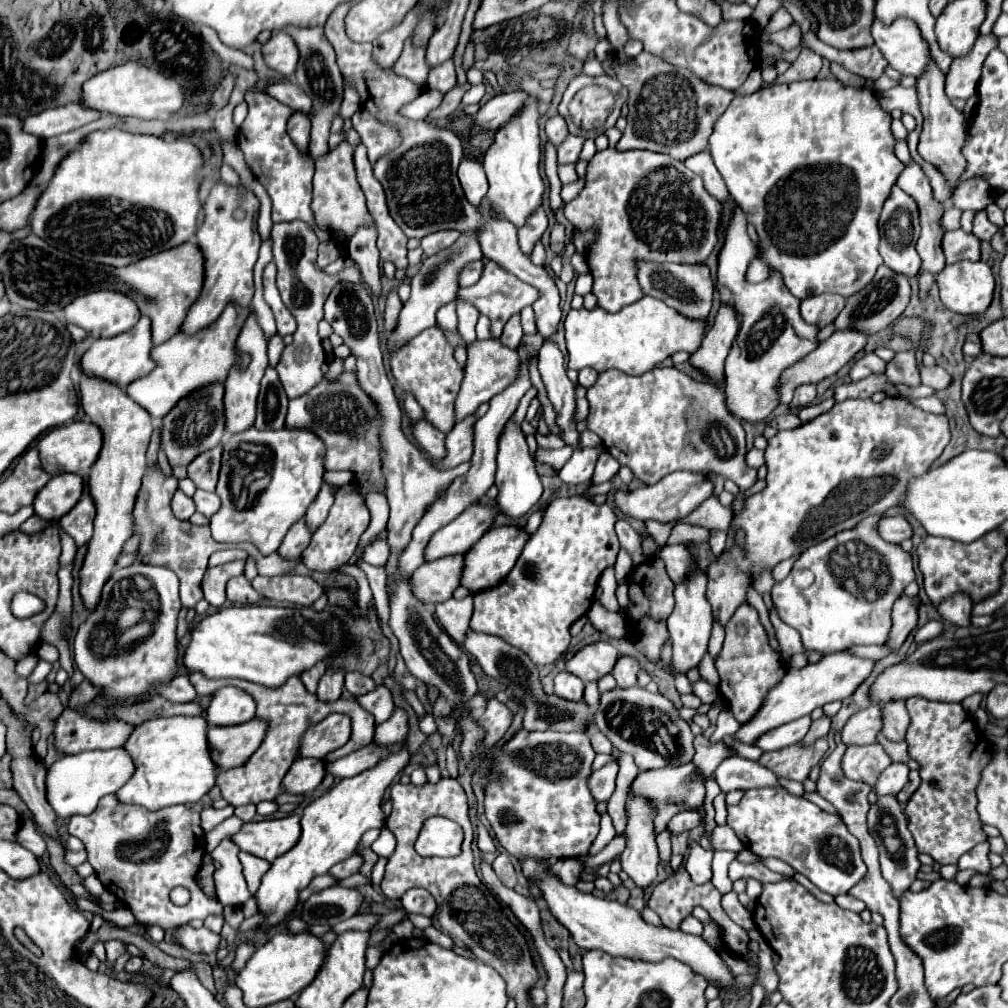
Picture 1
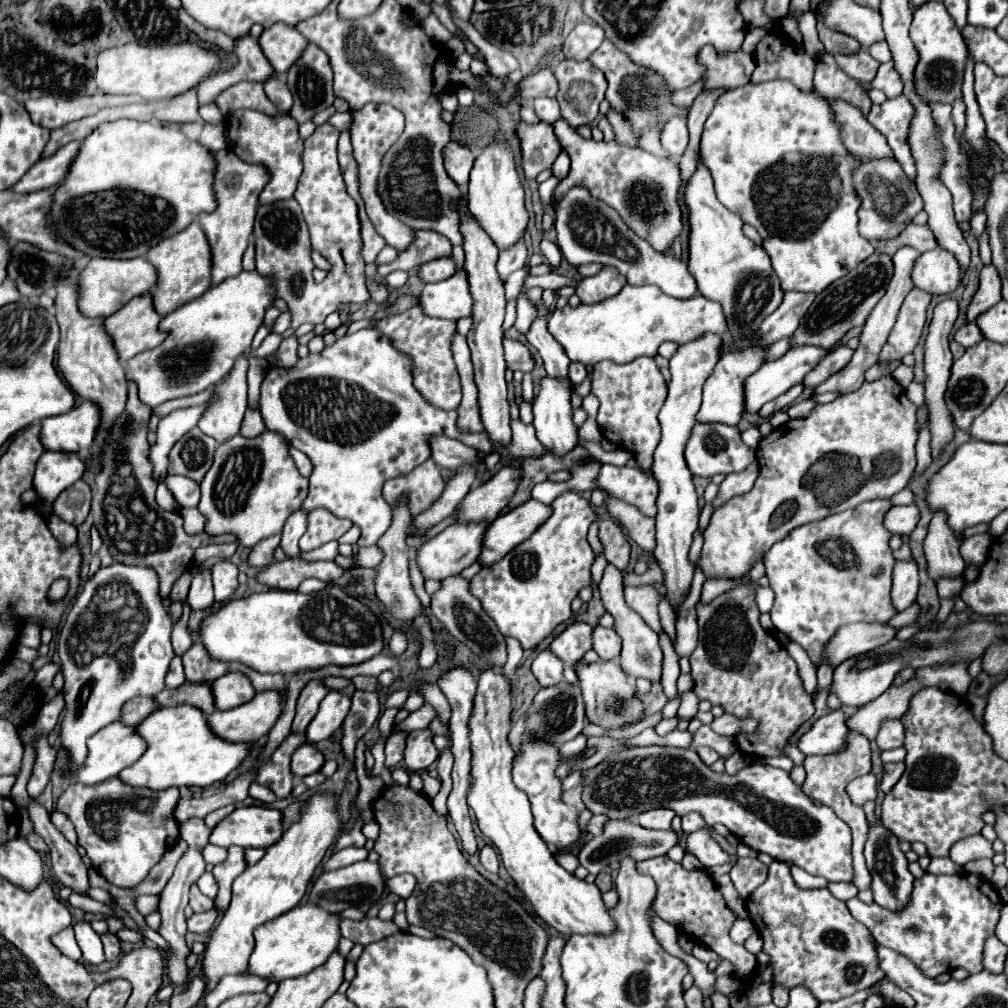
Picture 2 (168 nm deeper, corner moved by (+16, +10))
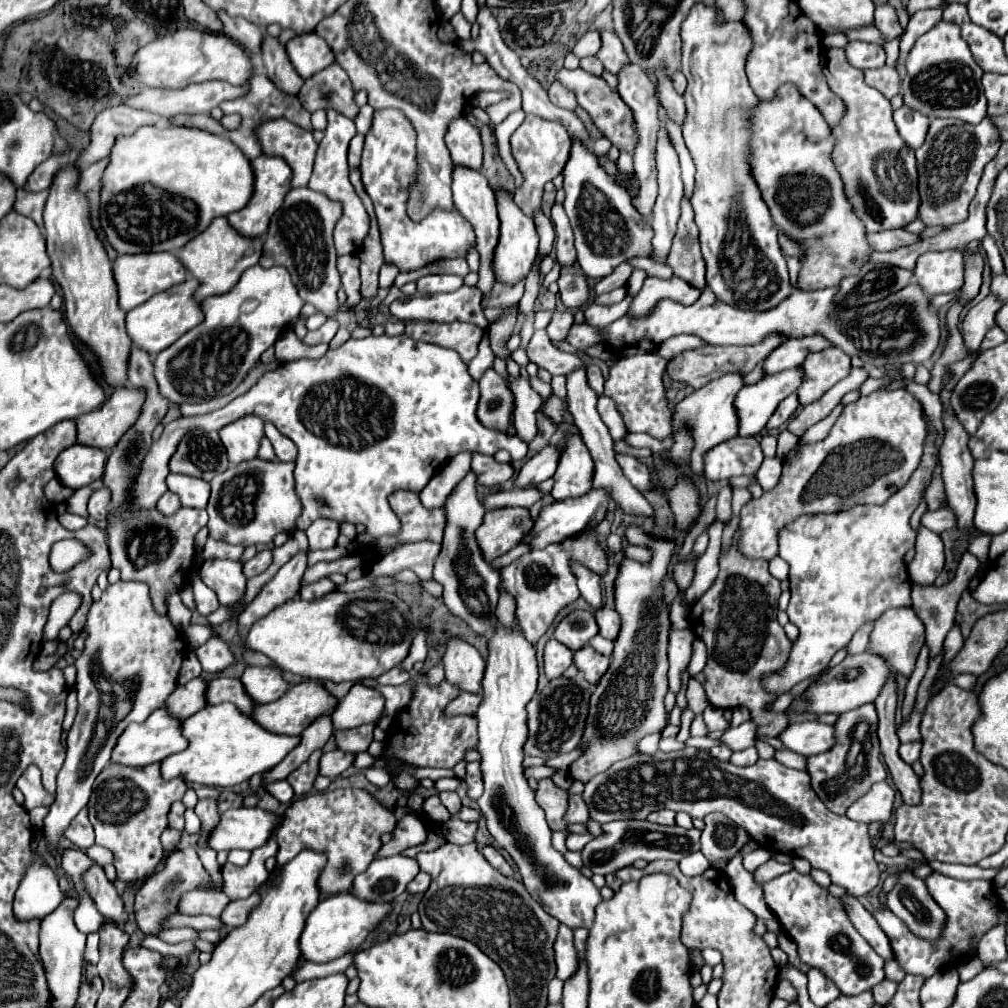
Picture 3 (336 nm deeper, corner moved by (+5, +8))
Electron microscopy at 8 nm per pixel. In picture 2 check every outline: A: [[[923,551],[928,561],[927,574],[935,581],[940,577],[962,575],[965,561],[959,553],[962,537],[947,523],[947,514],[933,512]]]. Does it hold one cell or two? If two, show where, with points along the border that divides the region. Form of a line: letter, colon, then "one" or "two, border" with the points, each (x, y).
A: one

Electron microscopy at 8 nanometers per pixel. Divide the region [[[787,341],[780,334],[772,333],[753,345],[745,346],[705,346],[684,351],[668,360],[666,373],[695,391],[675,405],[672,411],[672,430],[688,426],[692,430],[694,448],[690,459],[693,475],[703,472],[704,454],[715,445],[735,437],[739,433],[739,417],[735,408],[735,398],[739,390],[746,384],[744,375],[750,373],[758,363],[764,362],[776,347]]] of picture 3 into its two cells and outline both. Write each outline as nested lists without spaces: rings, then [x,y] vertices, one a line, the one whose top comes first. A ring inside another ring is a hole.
[[[772,333],[766,335],[766,338],[753,345],[745,346],[705,346],[693,349],[691,351],[684,351],[668,360],[666,373],[676,380],[688,387],[693,387],[694,390],[701,389],[707,383],[712,382],[712,379],[718,379],[721,375],[725,374],[741,374],[747,375],[753,370],[758,363],[764,362],[771,352],[776,347],[787,341],[787,338],[781,337],[780,334]]]
[[[732,373],[721,375],[675,405],[672,411],[672,430],[678,430],[682,426],[688,426],[692,430],[694,448],[692,448],[690,468],[693,475],[702,474],[704,465],[702,458],[707,451],[738,435],[739,417],[735,408],[735,398],[745,384],[744,375]]]

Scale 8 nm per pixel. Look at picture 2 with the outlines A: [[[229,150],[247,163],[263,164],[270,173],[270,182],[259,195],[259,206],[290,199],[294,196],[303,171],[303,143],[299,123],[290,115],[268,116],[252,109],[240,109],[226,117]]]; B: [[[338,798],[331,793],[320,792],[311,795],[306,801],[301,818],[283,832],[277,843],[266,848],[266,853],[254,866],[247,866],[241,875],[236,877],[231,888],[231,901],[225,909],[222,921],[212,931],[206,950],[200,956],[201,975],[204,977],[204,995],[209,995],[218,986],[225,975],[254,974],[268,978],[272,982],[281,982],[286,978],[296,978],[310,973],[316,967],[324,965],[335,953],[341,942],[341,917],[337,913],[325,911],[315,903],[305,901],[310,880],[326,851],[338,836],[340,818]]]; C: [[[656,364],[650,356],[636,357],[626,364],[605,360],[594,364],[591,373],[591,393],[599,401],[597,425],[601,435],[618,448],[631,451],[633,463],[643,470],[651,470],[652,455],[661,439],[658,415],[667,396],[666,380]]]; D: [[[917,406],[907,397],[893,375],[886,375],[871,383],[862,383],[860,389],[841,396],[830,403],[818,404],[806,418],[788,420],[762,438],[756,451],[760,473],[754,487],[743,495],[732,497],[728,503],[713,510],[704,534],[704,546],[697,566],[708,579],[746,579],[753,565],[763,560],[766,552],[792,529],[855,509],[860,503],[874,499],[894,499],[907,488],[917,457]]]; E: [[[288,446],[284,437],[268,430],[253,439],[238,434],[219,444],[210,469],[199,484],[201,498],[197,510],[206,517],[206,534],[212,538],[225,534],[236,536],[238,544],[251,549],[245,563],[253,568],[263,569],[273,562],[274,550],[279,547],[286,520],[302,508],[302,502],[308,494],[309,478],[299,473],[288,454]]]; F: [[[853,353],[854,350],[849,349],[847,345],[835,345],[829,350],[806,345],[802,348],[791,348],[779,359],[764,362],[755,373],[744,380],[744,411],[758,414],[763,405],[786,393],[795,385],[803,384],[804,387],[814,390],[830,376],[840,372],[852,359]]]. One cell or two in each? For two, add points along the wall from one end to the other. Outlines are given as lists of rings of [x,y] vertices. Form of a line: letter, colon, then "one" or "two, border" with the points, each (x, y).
A: one
B: two, border (304, 901), (261, 924), (253, 931), (254, 948), (249, 955), (246, 972)
C: one
D: one
E: two, border (279, 535), (267, 536), (250, 548)
F: two, border (827, 350), (803, 377), (803, 383)

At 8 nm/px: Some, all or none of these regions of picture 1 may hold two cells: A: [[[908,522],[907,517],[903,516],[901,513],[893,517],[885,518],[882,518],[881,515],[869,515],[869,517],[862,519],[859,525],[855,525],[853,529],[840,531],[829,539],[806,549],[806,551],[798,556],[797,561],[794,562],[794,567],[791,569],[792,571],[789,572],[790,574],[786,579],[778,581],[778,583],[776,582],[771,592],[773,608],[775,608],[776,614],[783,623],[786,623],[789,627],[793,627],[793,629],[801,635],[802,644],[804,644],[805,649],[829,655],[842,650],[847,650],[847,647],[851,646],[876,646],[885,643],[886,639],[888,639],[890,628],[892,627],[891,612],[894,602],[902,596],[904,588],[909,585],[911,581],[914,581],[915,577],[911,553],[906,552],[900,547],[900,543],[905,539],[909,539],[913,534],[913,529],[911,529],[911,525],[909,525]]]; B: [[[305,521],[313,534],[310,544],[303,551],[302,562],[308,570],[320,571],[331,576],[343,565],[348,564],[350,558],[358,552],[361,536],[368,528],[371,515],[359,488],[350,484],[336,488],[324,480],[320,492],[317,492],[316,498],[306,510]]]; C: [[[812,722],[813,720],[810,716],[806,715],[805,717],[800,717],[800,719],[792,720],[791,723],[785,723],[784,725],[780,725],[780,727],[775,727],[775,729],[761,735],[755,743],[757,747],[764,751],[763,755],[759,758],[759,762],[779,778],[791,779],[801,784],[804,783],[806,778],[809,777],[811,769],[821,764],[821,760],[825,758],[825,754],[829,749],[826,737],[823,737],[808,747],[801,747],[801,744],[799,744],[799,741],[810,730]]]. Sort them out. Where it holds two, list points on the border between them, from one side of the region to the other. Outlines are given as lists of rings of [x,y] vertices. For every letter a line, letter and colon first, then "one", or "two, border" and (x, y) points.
A: two, border (881, 517), (876, 524), (876, 531), (885, 540), (899, 544)
B: two, border (336, 488), (332, 492), (333, 500), (325, 518), (313, 532)
C: two, border (798, 744), (789, 744), (764, 752)

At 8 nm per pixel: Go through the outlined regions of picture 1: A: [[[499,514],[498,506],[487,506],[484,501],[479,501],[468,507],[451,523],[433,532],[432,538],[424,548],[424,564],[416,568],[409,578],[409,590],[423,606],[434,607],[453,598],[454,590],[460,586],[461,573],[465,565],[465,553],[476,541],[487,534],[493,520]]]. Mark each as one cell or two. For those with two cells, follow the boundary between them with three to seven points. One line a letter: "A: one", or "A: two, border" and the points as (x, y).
A: two, border (463, 556), (455, 554), (425, 562)

